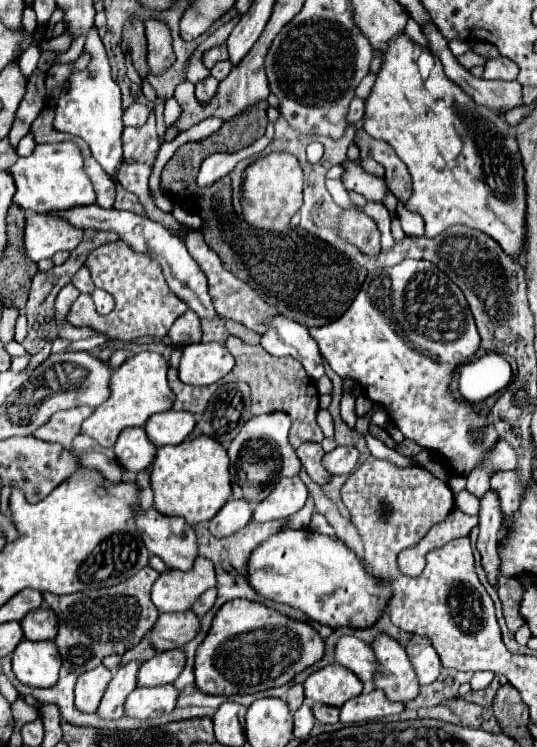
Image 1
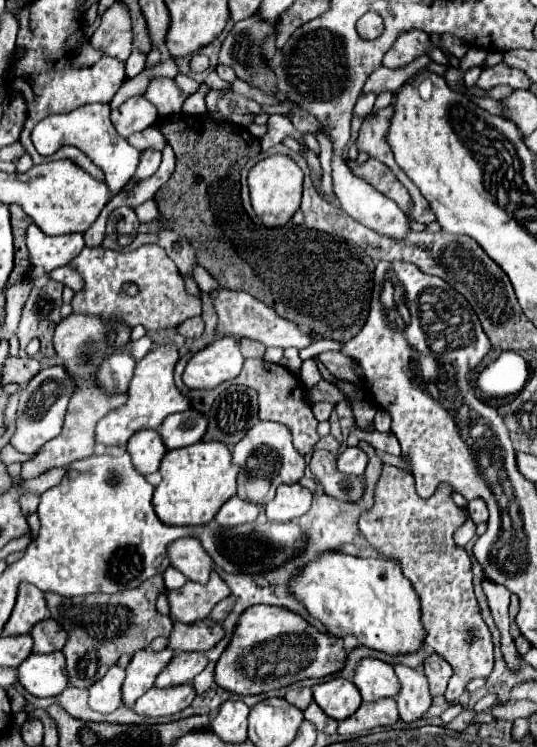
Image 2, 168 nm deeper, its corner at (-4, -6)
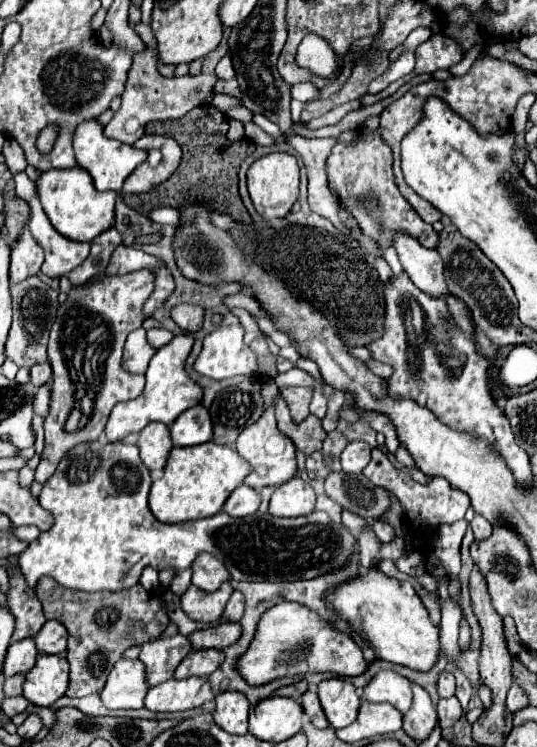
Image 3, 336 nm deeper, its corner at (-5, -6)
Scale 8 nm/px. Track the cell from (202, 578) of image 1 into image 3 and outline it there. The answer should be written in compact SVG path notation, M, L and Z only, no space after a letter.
M223 583L215 593L207 593L191 585L185 595L181 597L181 607L183 611L193 619L193 621L203 621L203 623L213 623L223 615L223 609L233 593L231 583Z

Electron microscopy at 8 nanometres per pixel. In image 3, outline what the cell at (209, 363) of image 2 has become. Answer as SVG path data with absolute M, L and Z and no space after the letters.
M219 325L203 339L203 351L195 361L195 371L211 379L227 379L235 375L253 377L259 373L257 355L243 343L243 325Z

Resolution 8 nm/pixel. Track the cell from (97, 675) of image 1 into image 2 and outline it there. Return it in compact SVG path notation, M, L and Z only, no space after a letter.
M110 667L106 671L106 675L96 681L88 691L90 691L90 699L88 705L98 711L98 713L112 713L122 705L122 697L120 697L120 685L124 681L124 669L120 667Z

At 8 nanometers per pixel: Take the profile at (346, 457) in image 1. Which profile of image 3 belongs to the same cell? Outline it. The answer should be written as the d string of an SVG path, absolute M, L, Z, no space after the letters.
M351 441L341 453L345 473L361 473L371 461L371 447L365 441Z

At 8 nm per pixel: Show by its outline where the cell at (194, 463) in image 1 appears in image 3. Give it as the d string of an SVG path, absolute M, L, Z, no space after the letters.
M209 441L193 447L173 447L165 465L165 475L151 485L149 509L161 523L183 523L215 515L247 475L249 463L227 445Z

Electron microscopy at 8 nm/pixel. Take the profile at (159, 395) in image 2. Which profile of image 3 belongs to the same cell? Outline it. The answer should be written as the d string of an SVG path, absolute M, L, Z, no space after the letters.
M181 333L171 343L167 343L165 347L157 349L157 353L153 355L153 359L149 363L149 369L145 373L147 375L145 391L137 399L117 403L113 407L113 411L109 415L109 421L107 421L107 427L105 427L105 435L107 435L109 441L121 441L129 433L137 433L153 421L161 421L165 425L171 425L183 411L201 403L203 389L185 373L185 361L191 353L193 341L195 339L189 333Z

